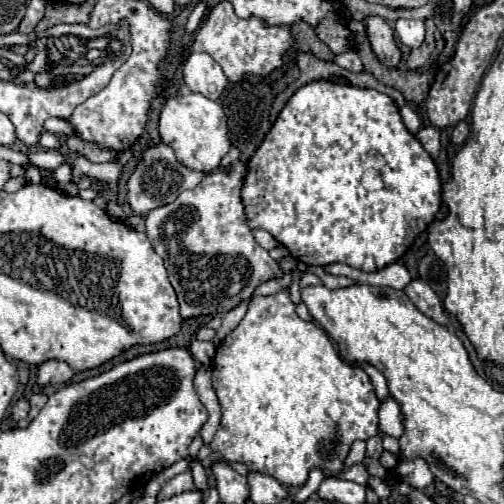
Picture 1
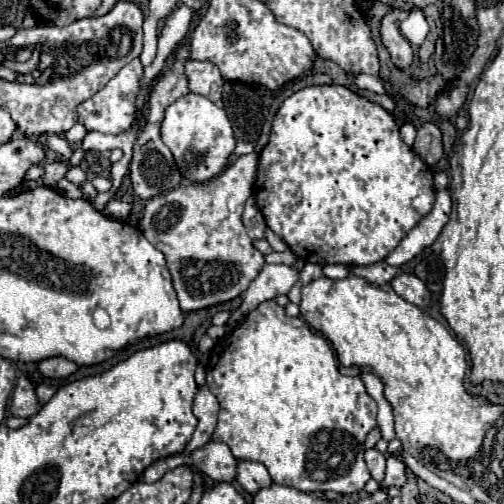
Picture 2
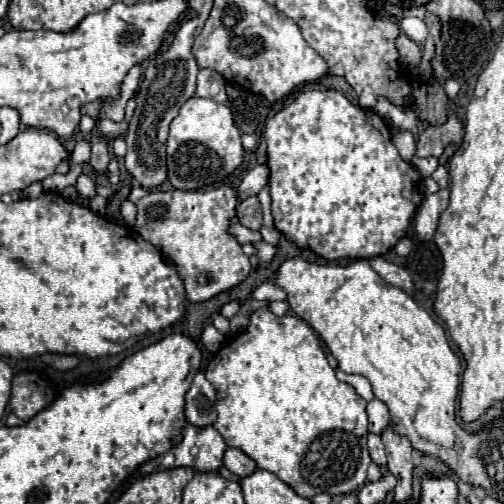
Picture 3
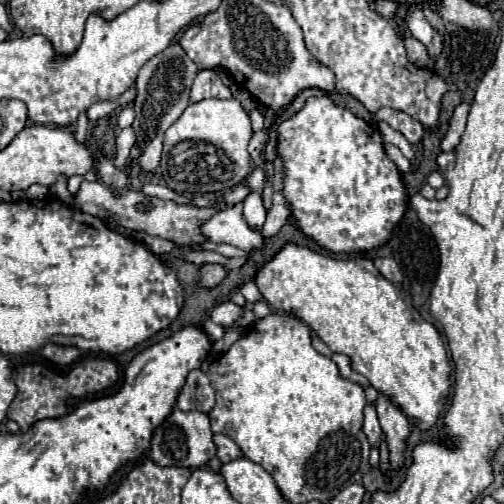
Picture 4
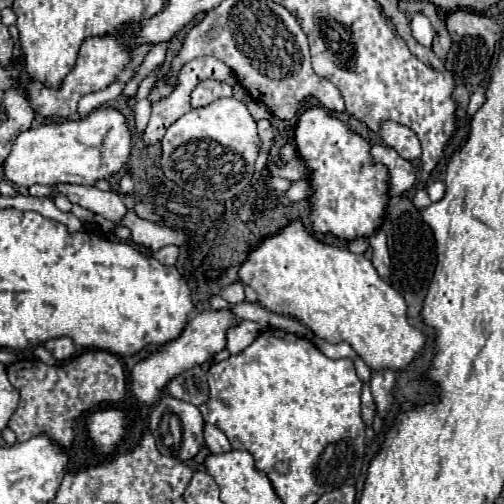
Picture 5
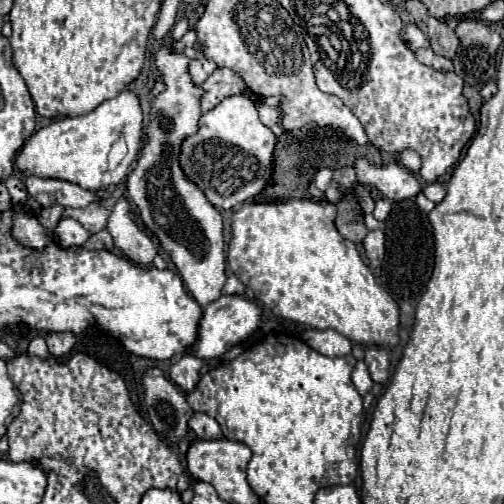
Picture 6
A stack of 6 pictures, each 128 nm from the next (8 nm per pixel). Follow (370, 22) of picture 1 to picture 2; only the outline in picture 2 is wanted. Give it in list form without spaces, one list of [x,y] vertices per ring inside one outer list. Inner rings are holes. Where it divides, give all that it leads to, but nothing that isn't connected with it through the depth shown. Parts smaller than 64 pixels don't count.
[[[393,9],[390,14],[386,14],[380,22],[380,38],[382,38],[382,44],[386,46],[386,50],[390,52],[390,58],[392,62],[400,68],[400,70],[406,70],[408,66],[412,66],[414,62],[414,52],[412,52],[412,46],[408,44],[408,40],[404,40],[404,36],[400,34],[398,26],[396,26],[396,20],[400,20],[402,16],[408,16],[409,12]]]

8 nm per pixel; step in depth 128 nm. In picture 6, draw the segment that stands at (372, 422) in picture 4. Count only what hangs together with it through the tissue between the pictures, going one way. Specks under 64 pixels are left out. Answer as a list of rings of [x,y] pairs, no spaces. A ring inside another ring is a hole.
[[[358,362],[356,368],[354,368],[354,374],[352,374],[352,382],[356,386],[356,390],[364,396],[370,388],[372,388],[372,378],[368,374],[368,368],[364,362]]]

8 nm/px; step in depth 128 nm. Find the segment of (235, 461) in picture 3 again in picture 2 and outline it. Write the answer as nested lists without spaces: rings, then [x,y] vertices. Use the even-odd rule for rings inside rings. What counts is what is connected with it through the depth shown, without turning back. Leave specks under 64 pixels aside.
[[[238,462],[238,478],[236,480],[252,496],[272,484],[272,478],[270,478],[266,466],[260,462]]]

